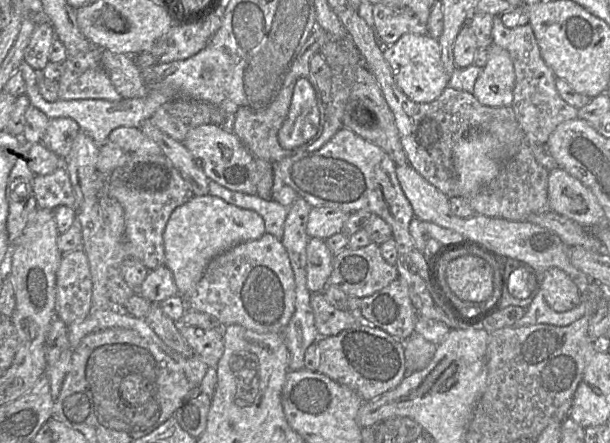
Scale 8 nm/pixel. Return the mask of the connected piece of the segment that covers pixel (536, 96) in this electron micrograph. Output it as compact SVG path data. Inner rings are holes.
M493 17L493 43L508 51L514 67L515 84L511 107L516 119L527 137L528 145L536 161L548 171L558 168L547 150L547 140L554 129L562 122L576 119L578 109L566 103L559 95L553 71L544 62L532 27L528 24L506 27L500 17Z

